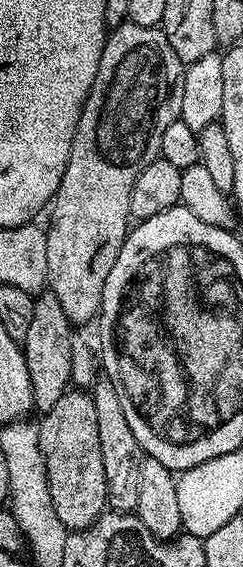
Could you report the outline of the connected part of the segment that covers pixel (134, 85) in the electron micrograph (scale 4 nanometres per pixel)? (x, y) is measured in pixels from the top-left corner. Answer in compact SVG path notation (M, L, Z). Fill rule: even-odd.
M126 20L120 23L118 27L112 29L107 35L107 43L103 49L103 55L97 68L97 76L93 80L93 88L83 105L81 116L77 120L77 132L73 136L73 148L69 152L69 160L65 172L61 176L61 184L57 188L55 197L49 206L49 215L51 214L51 226L46 227L47 232L47 286L49 292L57 296L61 303L61 308L65 311L65 316L73 324L87 322L96 317L99 312L99 306L103 303L103 293L105 292L105 280L109 276L109 268L117 260L117 256L123 247L123 241L127 239L129 229L129 219L131 218L131 209L129 208L129 196L133 192L133 184L137 184L137 176L146 168L154 158L160 157L161 132L169 128L169 124L180 121L182 112L182 90L183 75L185 63L173 52L173 44L164 36L159 26L142 26L136 22Z

